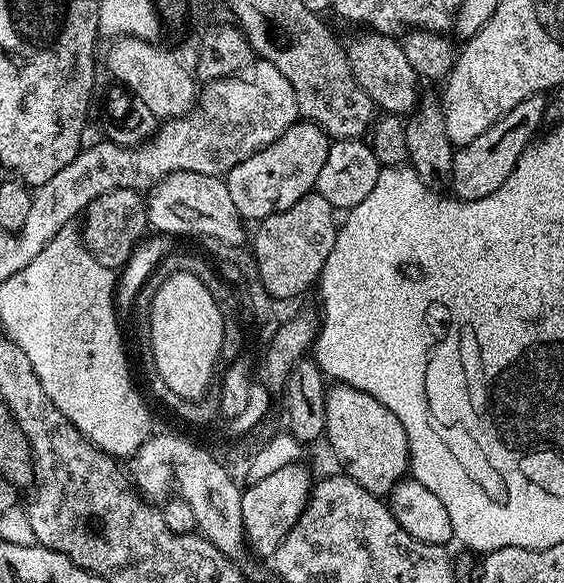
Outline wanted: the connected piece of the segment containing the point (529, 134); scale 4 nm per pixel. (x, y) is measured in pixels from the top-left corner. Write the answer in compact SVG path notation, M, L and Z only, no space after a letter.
M541 94L520 101L516 109L500 117L500 121L496 121L488 129L484 129L484 133L480 133L476 141L455 150L452 188L454 187L453 194L457 198L464 200L488 197L496 193L496 189L500 189L504 181L508 181L512 169L516 169L520 157L526 152L526 148L535 142L539 134L538 126L544 123L546 100L547 96Z

